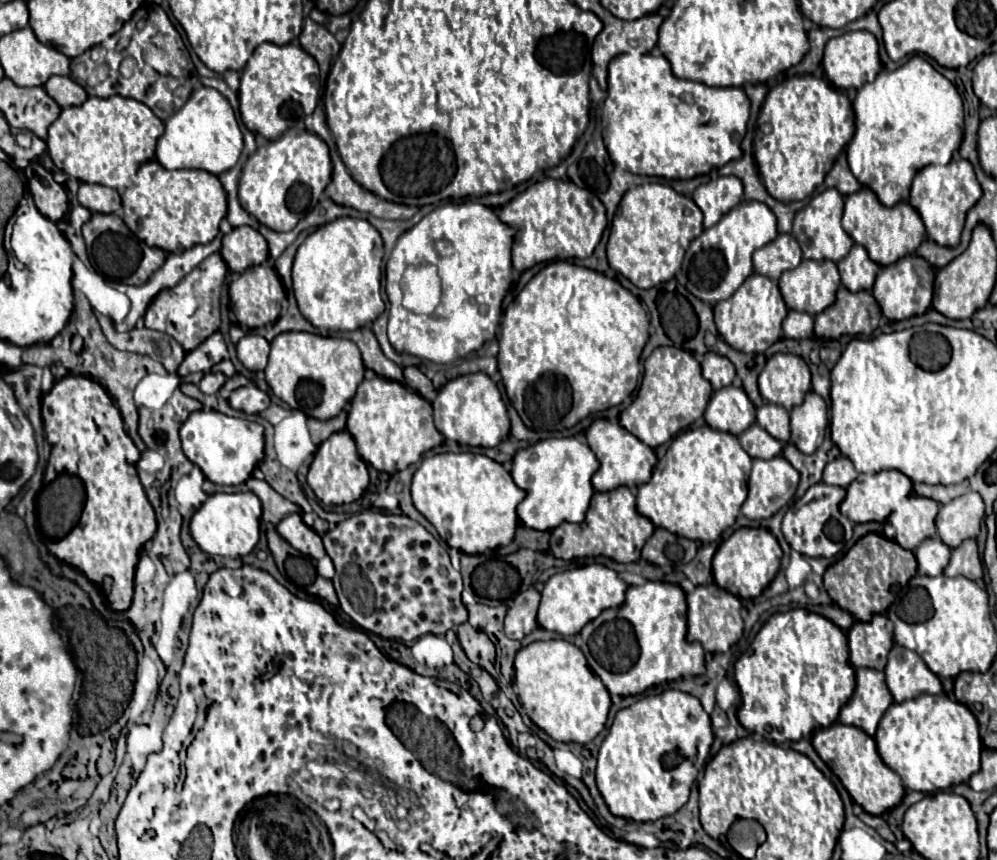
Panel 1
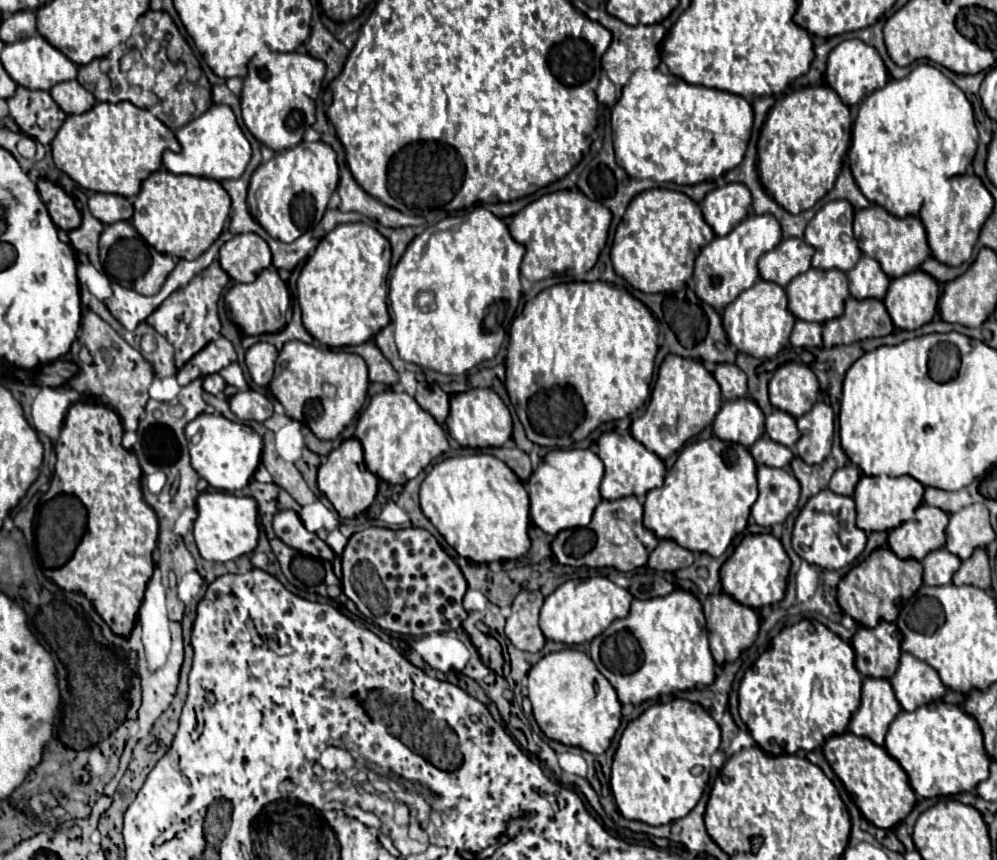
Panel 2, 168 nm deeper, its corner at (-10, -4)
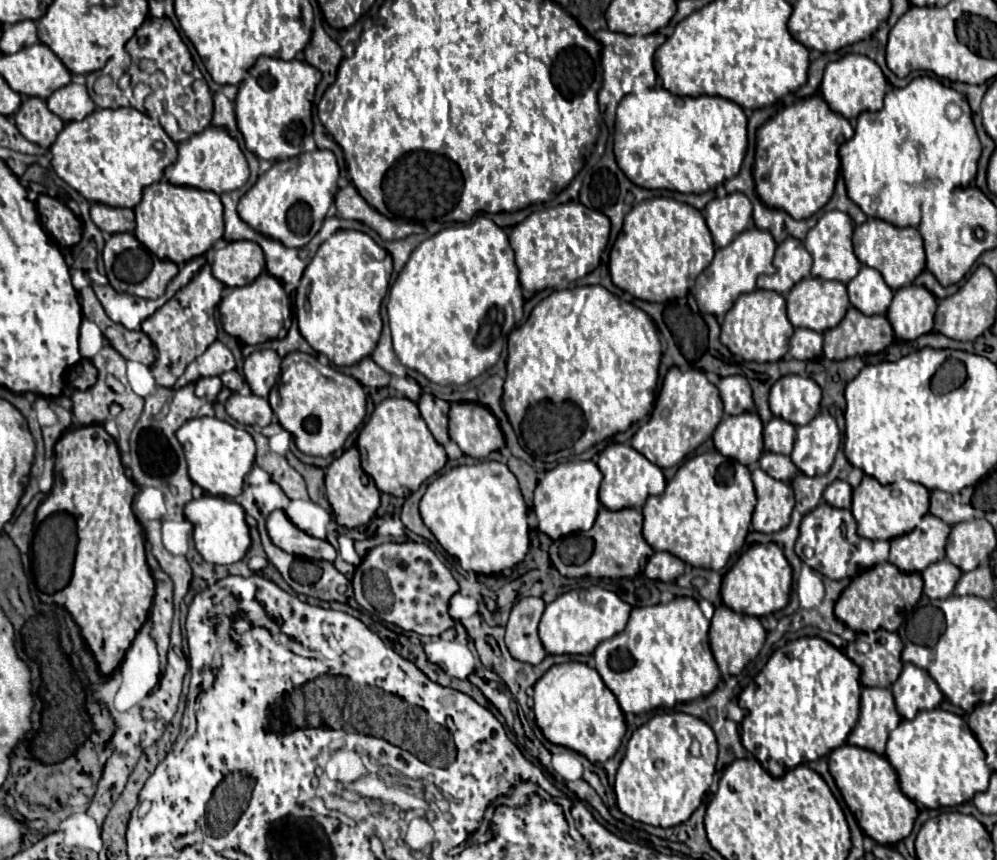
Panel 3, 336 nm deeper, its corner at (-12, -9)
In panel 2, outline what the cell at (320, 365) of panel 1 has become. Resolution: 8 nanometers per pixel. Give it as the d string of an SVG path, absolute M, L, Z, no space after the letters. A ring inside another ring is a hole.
M288 341L278 355L270 391L282 403L286 413L292 419L308 425L316 437L336 439L362 409L368 383L370 379L366 373L366 361L362 361L362 357L356 353L308 345L302 341ZM326 385L334 387L336 393L332 397L324 391Z

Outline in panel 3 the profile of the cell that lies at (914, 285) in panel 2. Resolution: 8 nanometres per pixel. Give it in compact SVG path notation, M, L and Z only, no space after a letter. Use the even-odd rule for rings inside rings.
M904 286L894 294L886 318L898 340L916 340L932 332L936 298L924 286Z

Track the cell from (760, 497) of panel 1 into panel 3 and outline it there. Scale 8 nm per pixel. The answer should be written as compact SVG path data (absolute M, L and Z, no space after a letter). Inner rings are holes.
M752 470L752 482L756 488L758 504L752 514L752 526L758 532L772 534L790 524L794 506L794 494L788 482L776 482L764 470Z

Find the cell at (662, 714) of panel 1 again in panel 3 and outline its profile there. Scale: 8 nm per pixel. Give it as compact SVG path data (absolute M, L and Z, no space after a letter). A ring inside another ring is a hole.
M684 712L656 714L632 734L626 746L614 784L618 808L632 820L660 828L686 822L714 782L716 754L716 736L706 722ZM692 742L700 744L700 756L690 754Z

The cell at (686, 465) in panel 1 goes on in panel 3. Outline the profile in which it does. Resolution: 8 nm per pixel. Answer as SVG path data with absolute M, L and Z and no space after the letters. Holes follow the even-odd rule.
M706 452L686 460L662 494L648 496L642 510L644 538L654 550L670 552L690 566L729 569L745 544L754 506L750 470L720 452Z

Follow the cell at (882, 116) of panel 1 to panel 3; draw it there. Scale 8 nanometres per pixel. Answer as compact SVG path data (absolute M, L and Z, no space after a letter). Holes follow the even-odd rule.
M928 76L914 78L906 88L892 88L880 112L860 114L854 136L838 150L848 198L870 218L917 230L922 212L934 202L934 192L968 188L980 154L966 98ZM952 102L962 108L958 120L946 118L946 106Z

